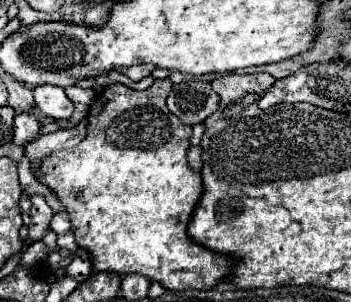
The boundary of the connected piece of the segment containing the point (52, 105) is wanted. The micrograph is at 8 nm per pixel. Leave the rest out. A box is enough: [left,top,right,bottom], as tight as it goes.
[34,85,74,119]

